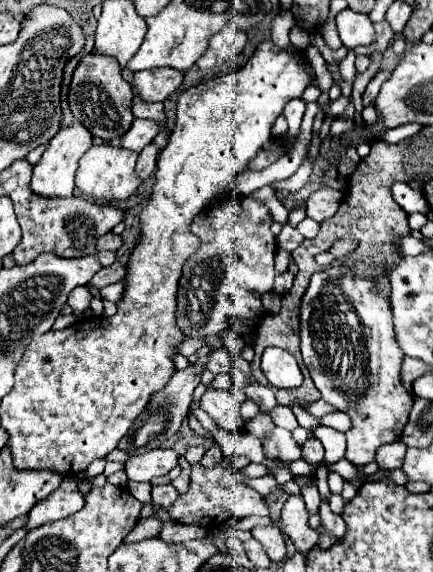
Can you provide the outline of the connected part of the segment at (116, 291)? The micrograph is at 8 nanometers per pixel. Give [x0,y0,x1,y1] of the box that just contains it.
[101,281,125,303]

